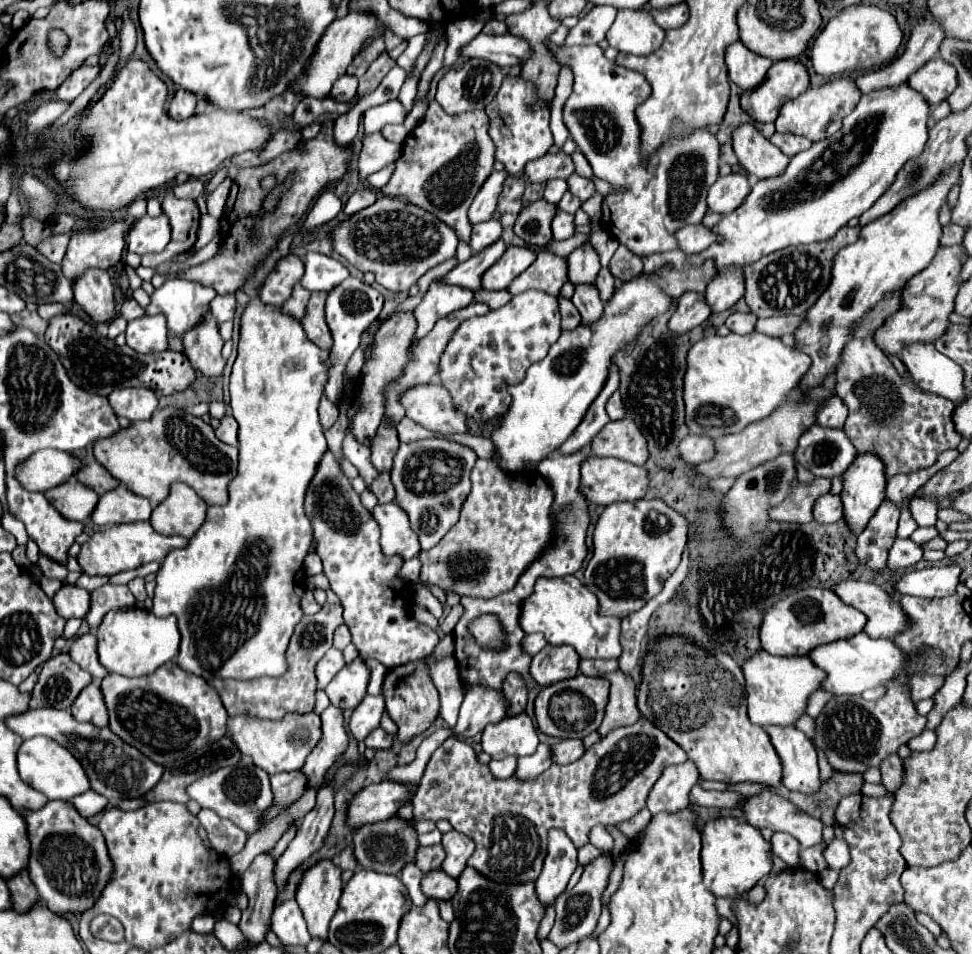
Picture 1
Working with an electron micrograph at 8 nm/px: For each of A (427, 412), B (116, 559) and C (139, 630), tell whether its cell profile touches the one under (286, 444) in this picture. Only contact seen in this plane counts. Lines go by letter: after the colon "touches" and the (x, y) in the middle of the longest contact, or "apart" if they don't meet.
A: apart
B: touches (174, 548)
C: touches (177, 628)

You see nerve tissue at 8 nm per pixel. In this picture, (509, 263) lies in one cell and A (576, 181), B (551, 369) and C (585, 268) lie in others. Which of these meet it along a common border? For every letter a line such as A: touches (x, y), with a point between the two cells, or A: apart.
A: apart
B: apart
C: apart

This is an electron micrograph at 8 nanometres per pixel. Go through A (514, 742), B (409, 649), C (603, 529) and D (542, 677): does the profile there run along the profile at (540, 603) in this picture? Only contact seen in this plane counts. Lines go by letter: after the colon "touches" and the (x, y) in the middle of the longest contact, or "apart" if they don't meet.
A: apart
B: apart
C: touches (598, 603)
D: touches (566, 644)

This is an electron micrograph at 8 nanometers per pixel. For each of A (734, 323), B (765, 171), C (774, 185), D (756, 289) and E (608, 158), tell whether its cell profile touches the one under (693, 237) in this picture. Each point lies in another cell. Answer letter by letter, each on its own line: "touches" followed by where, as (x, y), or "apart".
A: apart
B: apart
C: touches (710, 244)
D: apart
E: touches (680, 228)

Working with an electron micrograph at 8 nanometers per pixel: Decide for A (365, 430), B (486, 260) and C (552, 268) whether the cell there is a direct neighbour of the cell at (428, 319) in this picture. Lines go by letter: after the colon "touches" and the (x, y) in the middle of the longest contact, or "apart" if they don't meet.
A: touches (416, 323)
B: touches (457, 285)
C: apart

